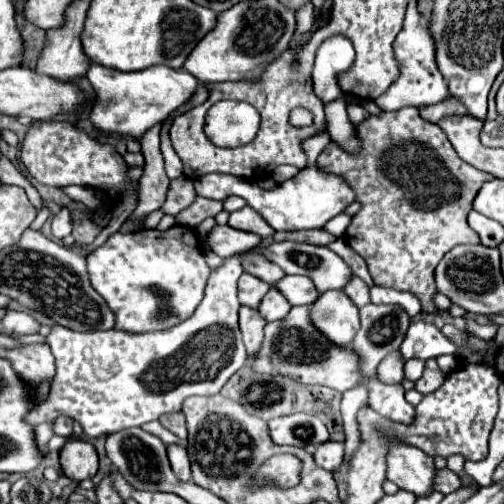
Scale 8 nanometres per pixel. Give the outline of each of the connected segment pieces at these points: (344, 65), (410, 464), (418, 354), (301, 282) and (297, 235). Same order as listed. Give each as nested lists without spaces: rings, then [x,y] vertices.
[[[331,36],[327,38],[315,56],[313,66],[313,84],[315,94],[327,104],[333,100],[343,98],[347,104],[355,102],[351,94],[345,94],[339,86],[339,74],[347,72],[355,62],[355,50],[349,38],[345,36]]]
[[[391,444],[387,458],[387,478],[395,482],[401,490],[419,496],[433,494],[435,464],[433,458],[423,450],[405,444]]]
[[[415,320],[411,322],[409,334],[405,336],[405,342],[401,344],[399,350],[405,360],[409,358],[429,360],[441,354],[455,354],[457,346],[447,336],[443,336],[443,332],[437,326],[425,320]]]
[[[285,276],[277,284],[273,284],[277,290],[285,294],[285,298],[297,306],[297,304],[313,304],[319,298],[319,290],[313,286],[313,280],[305,276]]]
[[[293,230],[293,234],[285,234],[285,232],[275,232],[275,242],[281,240],[295,240],[295,242],[309,242],[309,244],[317,244],[317,246],[327,246],[333,240],[337,240],[333,234],[329,234],[327,230]]]

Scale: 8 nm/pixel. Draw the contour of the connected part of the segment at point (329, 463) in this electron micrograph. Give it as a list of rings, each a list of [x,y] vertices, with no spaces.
[[[335,440],[323,442],[313,452],[313,458],[315,458],[317,466],[321,466],[329,472],[337,470],[337,466],[341,466],[341,460],[343,460],[343,442],[335,442]]]

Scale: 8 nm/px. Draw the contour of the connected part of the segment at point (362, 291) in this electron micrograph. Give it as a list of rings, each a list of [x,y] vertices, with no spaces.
[[[353,276],[353,282],[349,282],[349,286],[345,286],[343,292],[345,292],[359,308],[365,306],[365,304],[369,304],[369,286],[367,286],[361,278],[357,278],[357,276]]]

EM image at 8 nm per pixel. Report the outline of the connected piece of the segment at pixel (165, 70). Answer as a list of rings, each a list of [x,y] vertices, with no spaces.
[[[91,64],[87,78],[91,80],[97,94],[97,104],[89,114],[91,122],[103,132],[123,134],[135,140],[139,140],[141,134],[153,124],[163,122],[173,110],[185,104],[195,94],[199,84],[193,74],[185,70],[173,70],[169,66],[151,66],[141,72],[119,72],[99,64]]]

